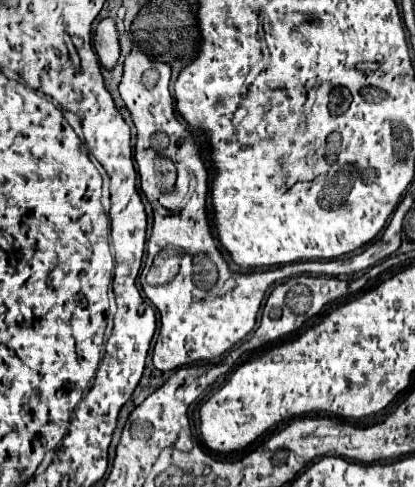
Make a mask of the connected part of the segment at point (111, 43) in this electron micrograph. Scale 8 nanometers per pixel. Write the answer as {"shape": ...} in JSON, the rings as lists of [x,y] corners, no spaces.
{"shape":[[[103,18],[95,32],[93,32],[93,44],[99,56],[99,62],[105,70],[113,70],[119,56],[121,56],[121,46],[119,46],[119,32],[117,32],[117,22],[113,18]]]}

